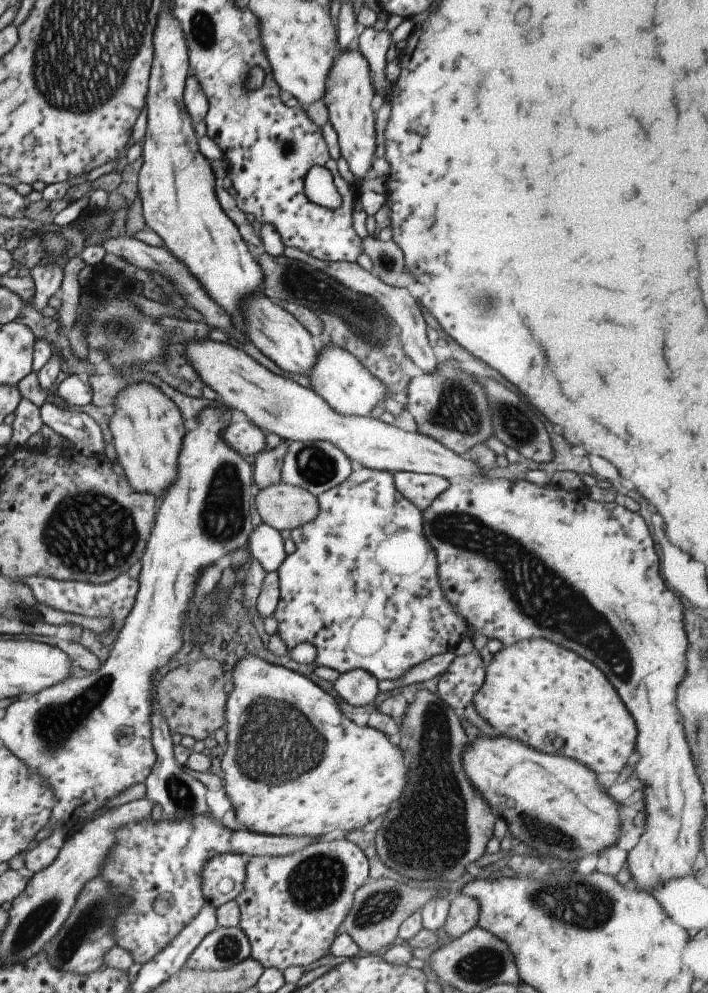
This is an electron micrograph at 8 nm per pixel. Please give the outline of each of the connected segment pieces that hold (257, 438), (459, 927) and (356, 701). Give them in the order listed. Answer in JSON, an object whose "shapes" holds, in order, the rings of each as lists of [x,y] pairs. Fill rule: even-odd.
{"shapes":[[[[238,417],[221,431],[223,442],[242,457],[264,451],[266,432],[245,417]]],[[[465,893],[453,895],[450,902],[451,908],[441,932],[454,940],[477,927],[481,907],[476,898]]],[[[361,669],[341,673],[334,682],[336,693],[354,707],[365,708],[373,704],[380,692],[376,678]]]]}

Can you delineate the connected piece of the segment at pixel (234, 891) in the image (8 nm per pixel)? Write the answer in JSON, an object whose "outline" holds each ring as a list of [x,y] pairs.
{"outline":[[[217,853],[204,864],[200,874],[201,890],[207,902],[218,908],[241,894],[245,879],[240,855]]]}

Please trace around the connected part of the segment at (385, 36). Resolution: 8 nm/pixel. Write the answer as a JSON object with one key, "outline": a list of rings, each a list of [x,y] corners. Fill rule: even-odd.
{"outline":[[[366,27],[358,42],[359,52],[364,56],[372,73],[373,86],[384,98],[390,93],[390,82],[385,76],[385,66],[388,62],[387,51],[393,45],[391,33],[385,30],[375,30]]]}

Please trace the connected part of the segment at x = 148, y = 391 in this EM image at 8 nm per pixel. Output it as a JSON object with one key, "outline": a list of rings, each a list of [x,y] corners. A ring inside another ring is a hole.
{"outline":[[[141,382],[127,387],[117,395],[115,412],[110,417],[114,437],[112,444],[132,490],[152,494],[157,499],[165,496],[178,479],[179,457],[187,434],[185,420],[178,406],[156,386]]]}

